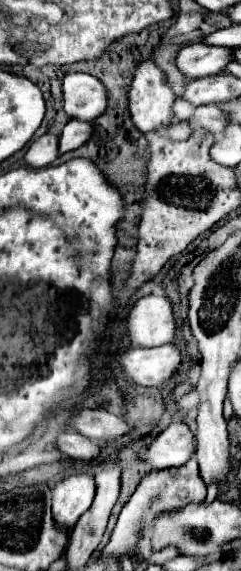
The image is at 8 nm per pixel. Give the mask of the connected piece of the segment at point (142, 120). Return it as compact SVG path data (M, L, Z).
M150 60L138 62L138 66L134 68L134 76L132 76L132 82L128 86L126 96L128 96L130 118L132 118L134 126L138 126L140 132L150 132L150 130L156 130L160 126L170 126L170 122L172 122L170 106L174 102L174 92L166 86L162 70L156 68Z

